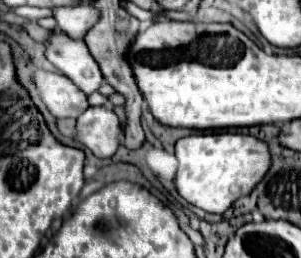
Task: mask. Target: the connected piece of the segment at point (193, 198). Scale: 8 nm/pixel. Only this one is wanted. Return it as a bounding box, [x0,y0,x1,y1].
[175,132,271,214]

